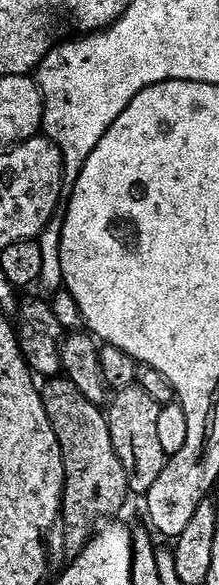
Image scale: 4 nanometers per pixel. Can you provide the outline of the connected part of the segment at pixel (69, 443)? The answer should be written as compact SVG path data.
M49 377L39 386L42 407L46 411L46 419L50 419L50 427L54 427L54 435L58 439L58 447L62 455L64 496L65 500L76 499L78 513L63 512L60 517L62 527L62 551L63 560L70 562L77 558L82 547L91 537L95 525L102 520L116 515L129 494L129 487L126 483L126 471L122 471L122 463L118 463L118 455L114 451L114 443L110 443L110 427L105 410L99 405L90 403L78 387L67 377Z

